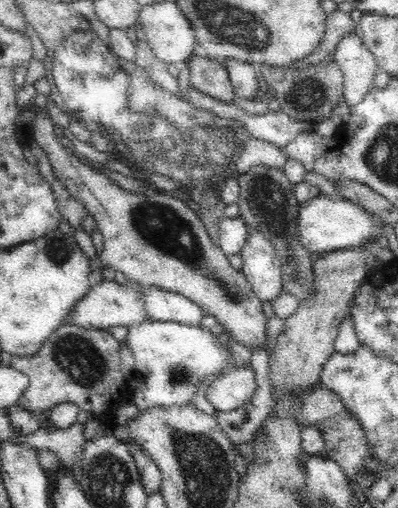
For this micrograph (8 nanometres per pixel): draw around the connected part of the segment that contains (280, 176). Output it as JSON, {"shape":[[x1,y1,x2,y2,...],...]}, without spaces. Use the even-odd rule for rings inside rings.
{"shape":[[259,164,247,173,237,173,241,191,237,200,241,218,247,226,257,228,275,247,281,258,281,277,283,290,292,294,298,302,306,300,314,292,314,271,312,271,311,252,306,251,298,235,298,216,300,202,294,197,293,184,284,173,271,166]]}

